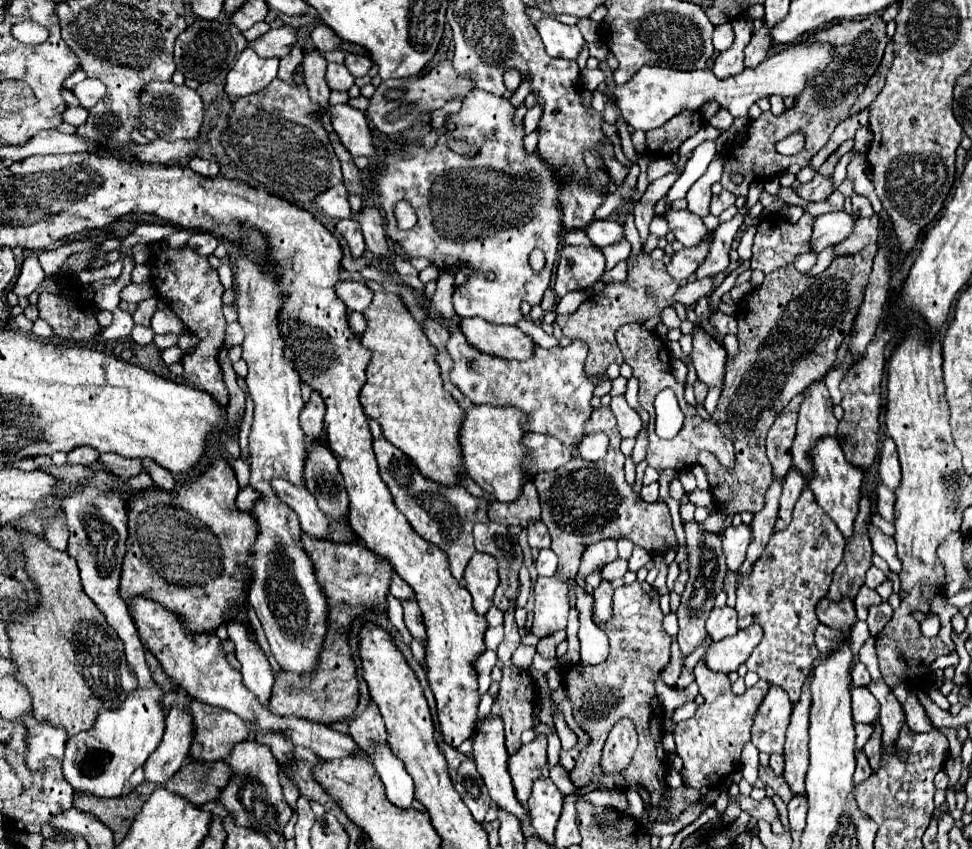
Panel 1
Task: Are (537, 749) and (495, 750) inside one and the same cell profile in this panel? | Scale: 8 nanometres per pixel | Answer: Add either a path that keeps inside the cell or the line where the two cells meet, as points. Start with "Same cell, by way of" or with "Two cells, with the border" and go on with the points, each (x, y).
Two cells, with the border (510, 755), (508, 769), (513, 788), (515, 789), (515, 796), (527, 808)

